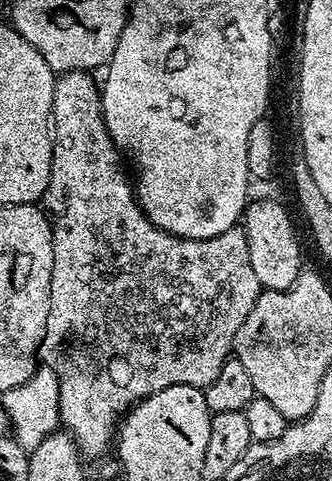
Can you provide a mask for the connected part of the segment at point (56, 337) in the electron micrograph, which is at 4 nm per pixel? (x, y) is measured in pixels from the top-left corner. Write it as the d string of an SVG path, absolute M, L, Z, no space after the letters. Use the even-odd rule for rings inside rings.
M86 70L63 72L54 81L54 115L52 131L54 133L54 153L52 154L52 174L46 187L44 208L54 226L54 269L52 270L52 290L50 291L50 309L48 310L48 326L42 339L40 360L56 374L60 386L60 414L58 419L74 440L83 457L102 456L111 451L116 440L116 429L134 405L146 400L160 390L168 390L168 386L192 386L205 389L220 374L220 370L231 359L234 339L244 326L248 314L252 314L252 306L256 306L258 295L264 291L256 278L256 270L252 270L252 258L248 252L248 238L241 227L224 230L216 238L207 240L181 240L171 232L160 230L146 217L138 204L135 185L126 177L127 165L108 130L106 120L102 116L102 98L100 84L93 80Z

